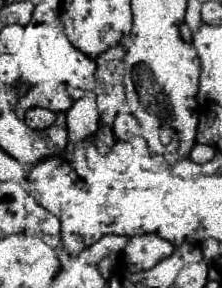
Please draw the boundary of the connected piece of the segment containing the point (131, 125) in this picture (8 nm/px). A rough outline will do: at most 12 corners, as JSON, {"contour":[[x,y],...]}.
{"contour":[[119,113],[113,131],[129,141],[139,135],[139,123],[133,115]]}

